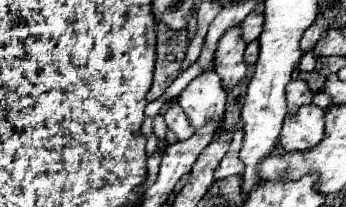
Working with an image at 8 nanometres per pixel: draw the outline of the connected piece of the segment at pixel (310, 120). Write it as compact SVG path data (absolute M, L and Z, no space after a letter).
M301 105L295 113L287 115L283 121L283 131L281 131L281 147L285 151L303 151L303 149L311 149L313 145L317 145L323 137L323 109L317 105Z

